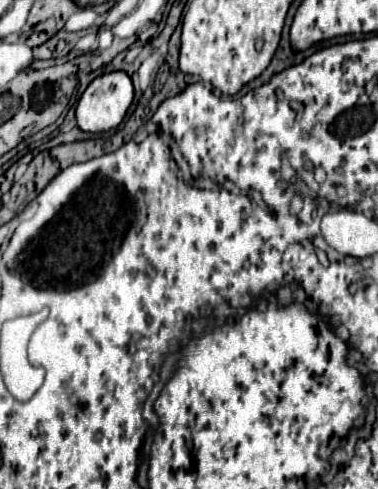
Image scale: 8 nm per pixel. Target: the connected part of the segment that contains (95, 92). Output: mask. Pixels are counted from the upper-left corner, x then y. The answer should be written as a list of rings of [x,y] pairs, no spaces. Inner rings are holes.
[[[125,71],[103,73],[89,83],[89,87],[85,89],[85,93],[79,99],[79,105],[77,105],[77,111],[75,111],[77,125],[79,125],[81,131],[89,131],[89,133],[109,131],[123,121],[131,101],[133,101],[133,83],[131,83],[129,75]]]

